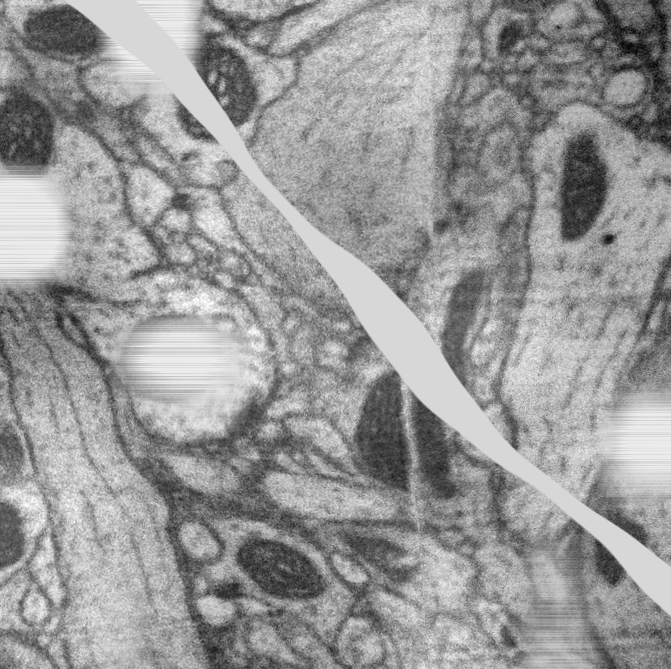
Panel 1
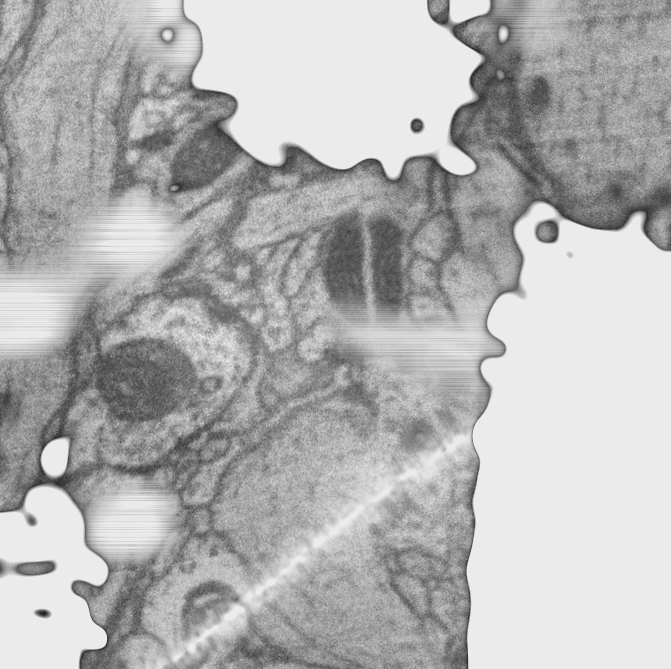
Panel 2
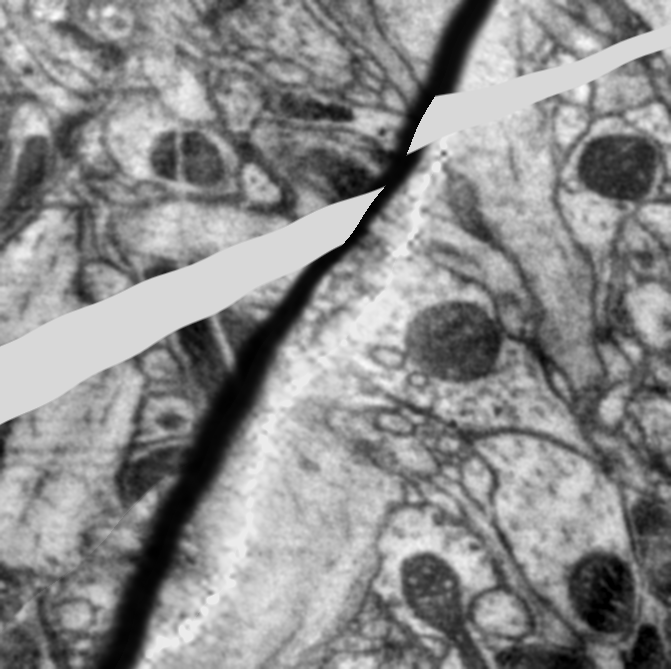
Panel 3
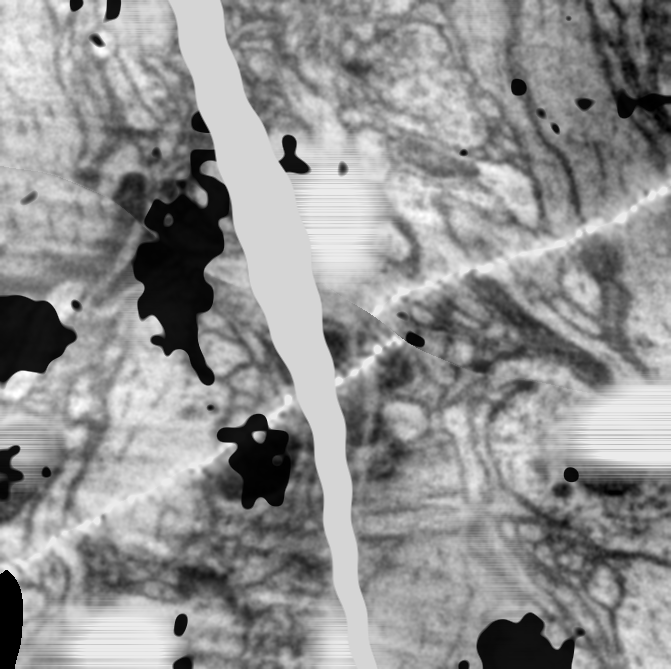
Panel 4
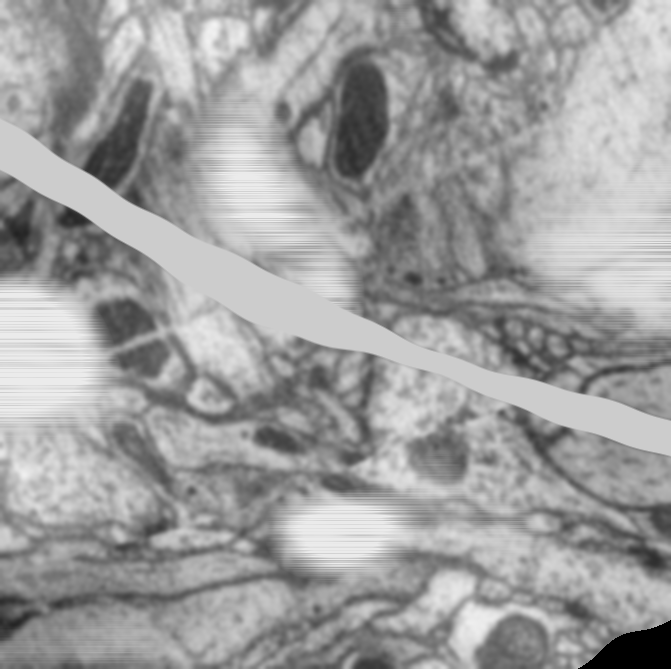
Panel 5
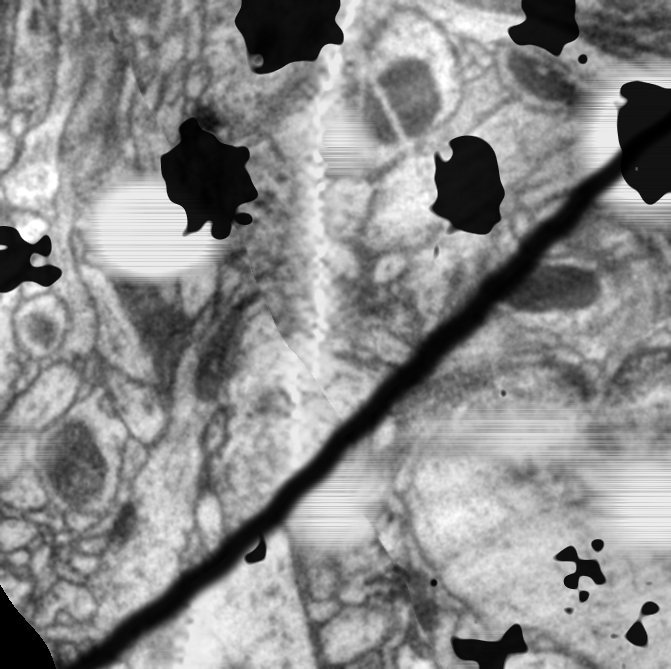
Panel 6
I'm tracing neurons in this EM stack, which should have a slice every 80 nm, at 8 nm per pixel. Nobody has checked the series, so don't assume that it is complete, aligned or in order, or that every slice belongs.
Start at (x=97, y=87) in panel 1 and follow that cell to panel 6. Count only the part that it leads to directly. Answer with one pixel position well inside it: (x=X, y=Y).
(x=353, y=632)

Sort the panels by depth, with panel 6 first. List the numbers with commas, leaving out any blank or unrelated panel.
6, 5, 4, 3, 2, 1

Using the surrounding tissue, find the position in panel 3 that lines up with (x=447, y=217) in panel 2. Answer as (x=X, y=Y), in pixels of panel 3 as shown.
(x=97, y=263)

